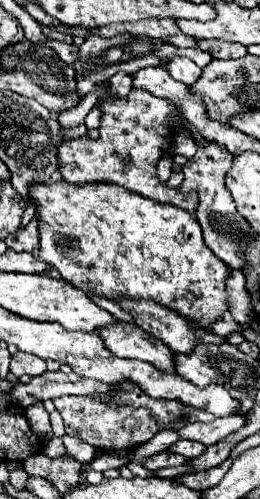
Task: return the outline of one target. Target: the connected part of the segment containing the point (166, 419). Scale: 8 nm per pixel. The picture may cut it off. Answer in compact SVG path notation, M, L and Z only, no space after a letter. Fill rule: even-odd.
M126 381L118 385L110 395L94 395L94 397L58 397L54 399L58 413L62 415L66 433L78 437L92 447L102 451L122 451L126 449L126 435L130 445L138 447L154 437L162 429L170 429L176 419L180 421L212 421L214 417L206 411L196 411L194 407L180 405L178 401L170 399L152 399L142 393L140 387ZM128 429L128 431L126 431Z

